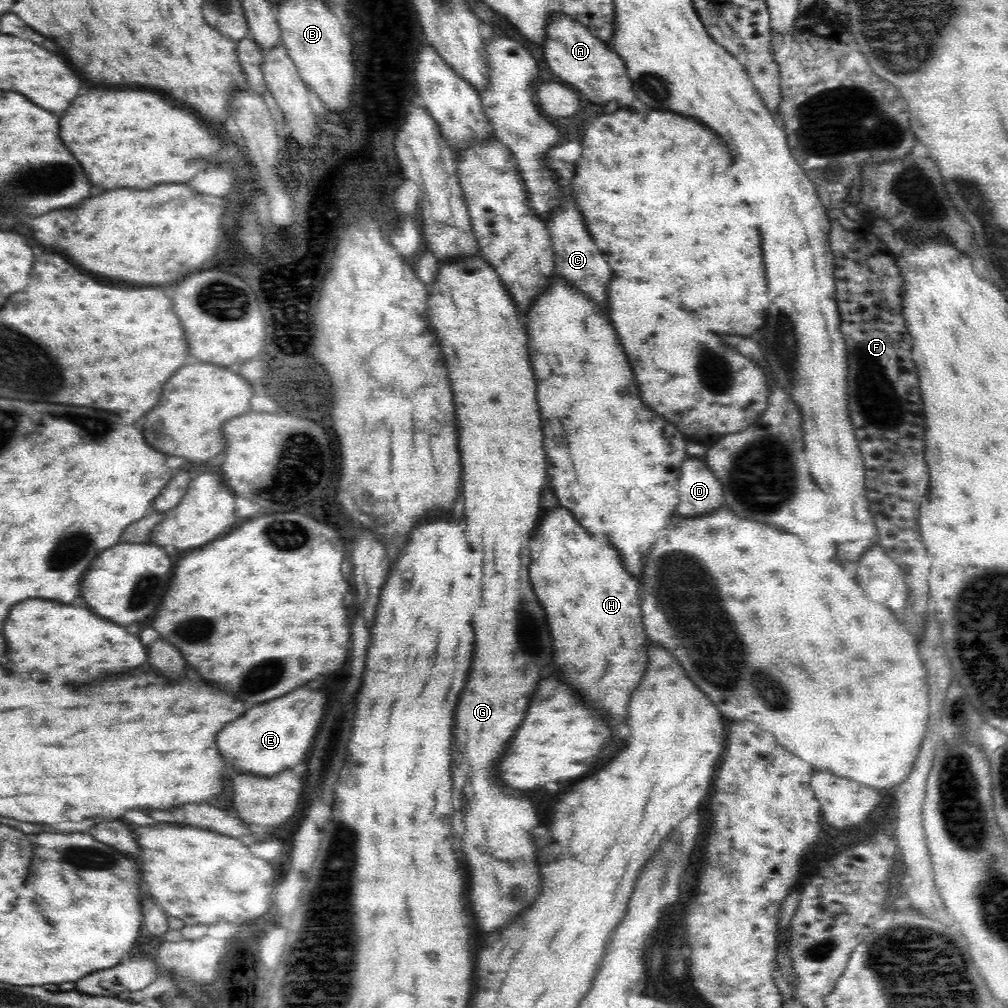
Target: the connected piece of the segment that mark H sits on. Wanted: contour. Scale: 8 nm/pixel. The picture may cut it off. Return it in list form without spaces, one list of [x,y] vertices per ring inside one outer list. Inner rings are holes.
[[[562,505],[546,512],[539,529],[535,529],[529,542],[529,554],[532,556],[529,578],[550,622],[554,638],[554,660],[564,678],[572,682],[574,690],[578,690],[588,704],[596,706],[600,712],[606,712],[616,730],[618,724],[624,724],[630,694],[644,678],[649,660],[646,654],[648,640],[638,598],[638,580],[626,570],[618,550],[610,542],[594,540],[586,527],[582,527],[576,517]]]

